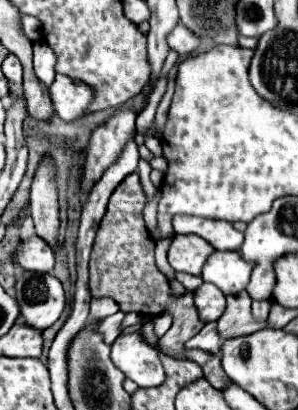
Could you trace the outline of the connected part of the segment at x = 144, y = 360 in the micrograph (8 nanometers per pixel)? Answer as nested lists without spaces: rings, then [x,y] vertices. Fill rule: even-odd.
[[[139,331],[117,337],[111,345],[111,359],[125,377],[133,379],[139,387],[157,387],[165,381],[159,351],[147,343]]]

